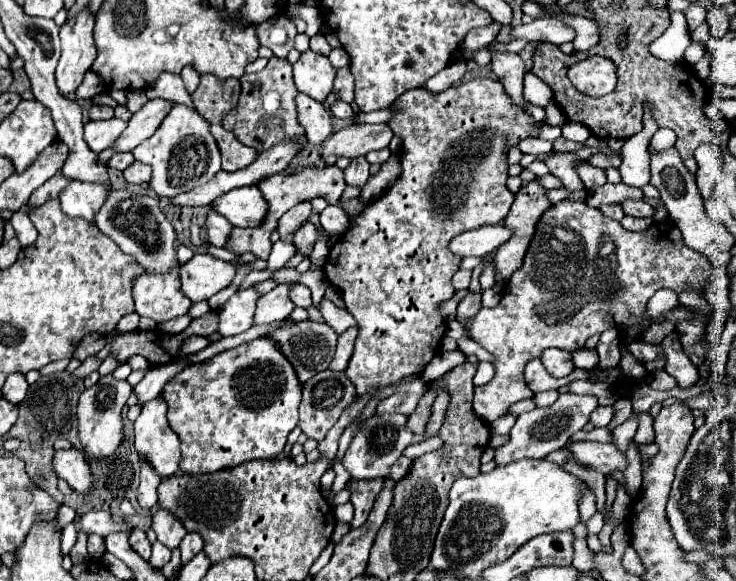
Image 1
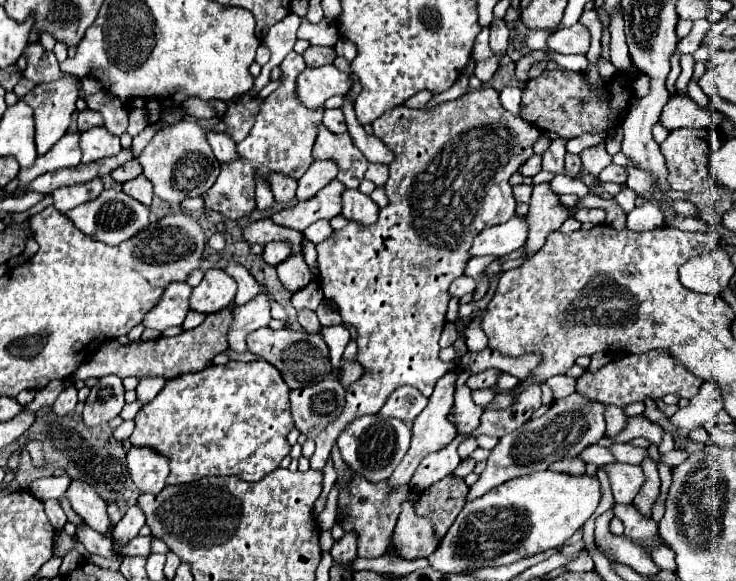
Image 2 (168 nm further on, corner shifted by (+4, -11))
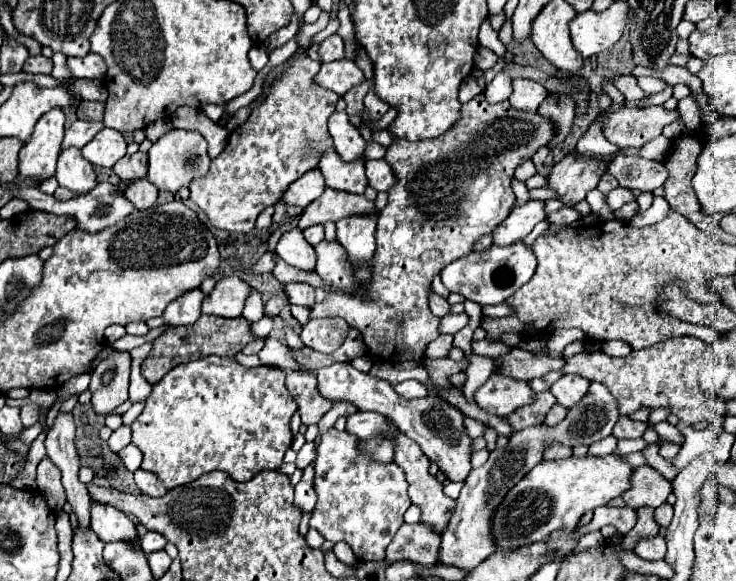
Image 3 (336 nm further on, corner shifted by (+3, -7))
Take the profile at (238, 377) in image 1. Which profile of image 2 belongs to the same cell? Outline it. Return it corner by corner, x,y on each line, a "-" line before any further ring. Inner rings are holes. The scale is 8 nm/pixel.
230,360
226,366
212,364
200,372
168,380
160,394
136,414
136,428
130,436
130,444
136,448
152,448
168,458
168,484
186,484
204,476
238,476
240,480
256,482
280,466
282,458
290,452
286,434
294,428
294,422
288,394
290,388
284,384
280,372
266,360
248,364

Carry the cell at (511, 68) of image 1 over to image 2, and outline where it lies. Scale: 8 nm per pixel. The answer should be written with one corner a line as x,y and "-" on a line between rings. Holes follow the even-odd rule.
494,18
490,24
490,48
494,50
494,54
504,54
508,50
508,38
510,38
510,30
506,22

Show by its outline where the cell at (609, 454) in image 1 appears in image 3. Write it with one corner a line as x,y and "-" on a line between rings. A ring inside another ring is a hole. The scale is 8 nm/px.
639,466
633,468
629,476
631,488
623,492
623,500
631,508
639,506
651,506
657,508
667,500
667,496
673,492
673,486
669,480
665,480
655,468
651,466

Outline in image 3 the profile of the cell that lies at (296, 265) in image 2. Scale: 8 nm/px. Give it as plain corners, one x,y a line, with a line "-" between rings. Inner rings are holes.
287,282
287,284
283,284
283,292
287,294
291,304
301,304
301,306
313,306
315,304
313,286
307,282

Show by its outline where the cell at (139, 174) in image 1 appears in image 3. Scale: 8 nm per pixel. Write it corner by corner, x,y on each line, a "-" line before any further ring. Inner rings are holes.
147,178
133,180
133,182
125,188
123,194
125,194
125,196
135,204
135,208
139,208
139,210
151,208
151,206
155,204
155,200
157,200
157,188
155,188
153,184
149,184

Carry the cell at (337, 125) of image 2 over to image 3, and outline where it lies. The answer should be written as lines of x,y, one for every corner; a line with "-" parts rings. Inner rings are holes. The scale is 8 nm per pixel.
333,112
329,118
329,134
333,138
337,154
345,162
353,162
357,158
363,158
365,140
359,134
359,130
349,122
347,112

